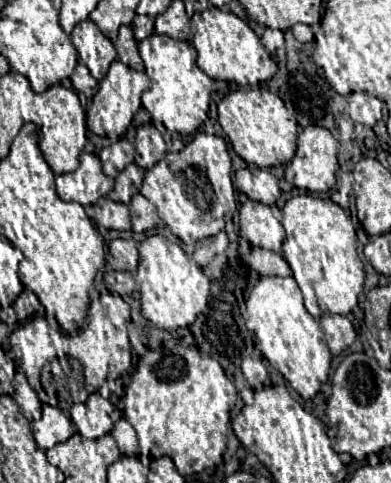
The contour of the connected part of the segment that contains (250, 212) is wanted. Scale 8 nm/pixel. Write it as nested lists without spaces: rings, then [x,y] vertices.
[[[246,201],[240,207],[240,237],[250,241],[252,247],[280,253],[286,233],[268,205],[262,205],[258,201]]]

